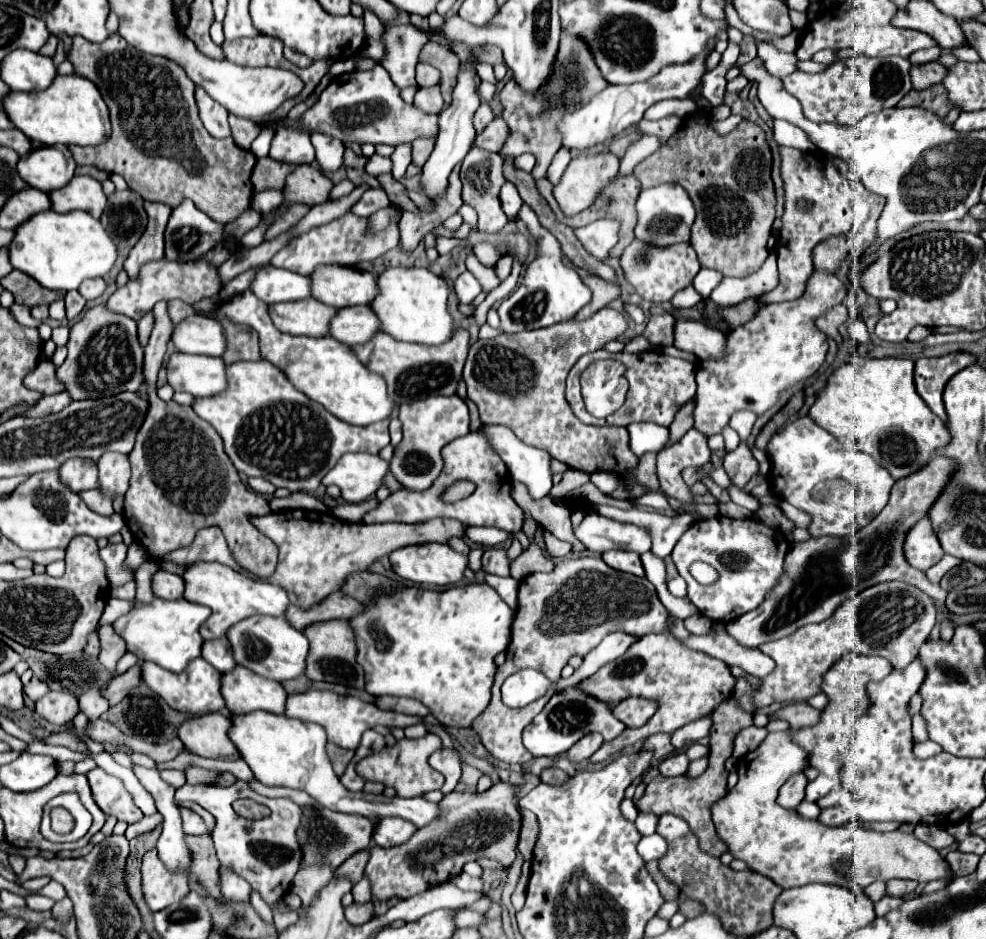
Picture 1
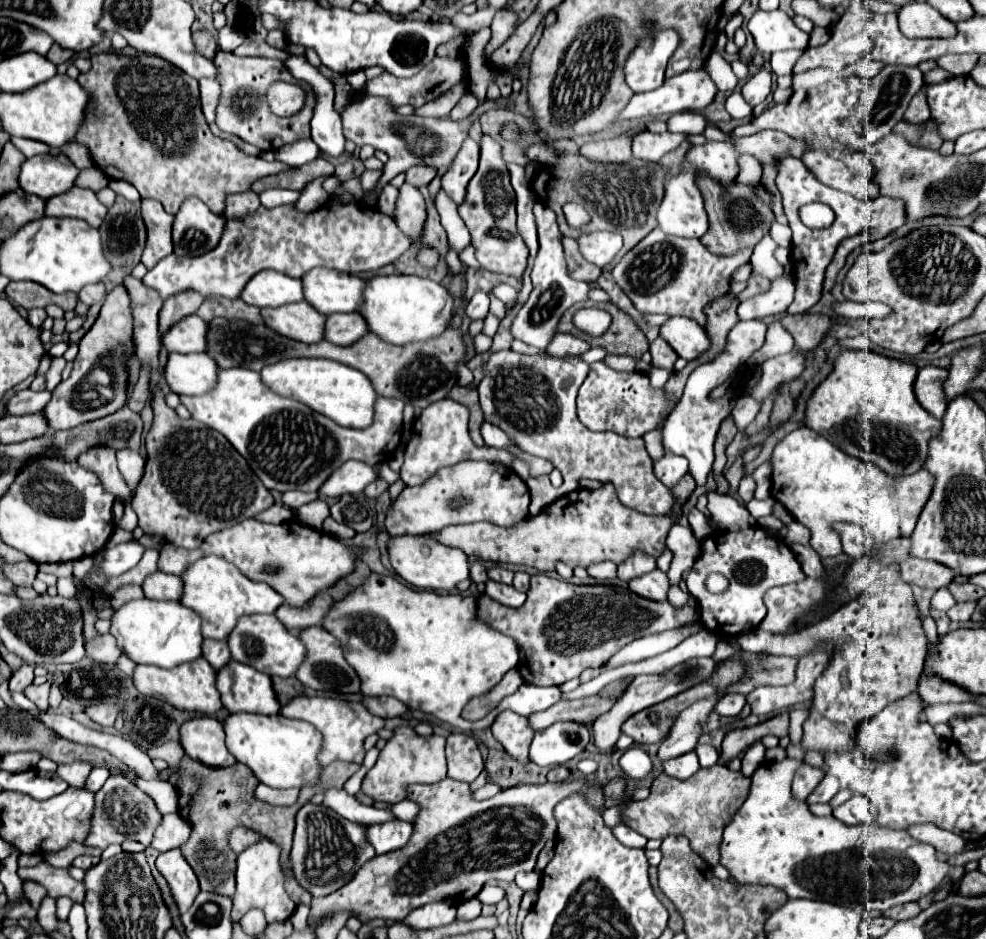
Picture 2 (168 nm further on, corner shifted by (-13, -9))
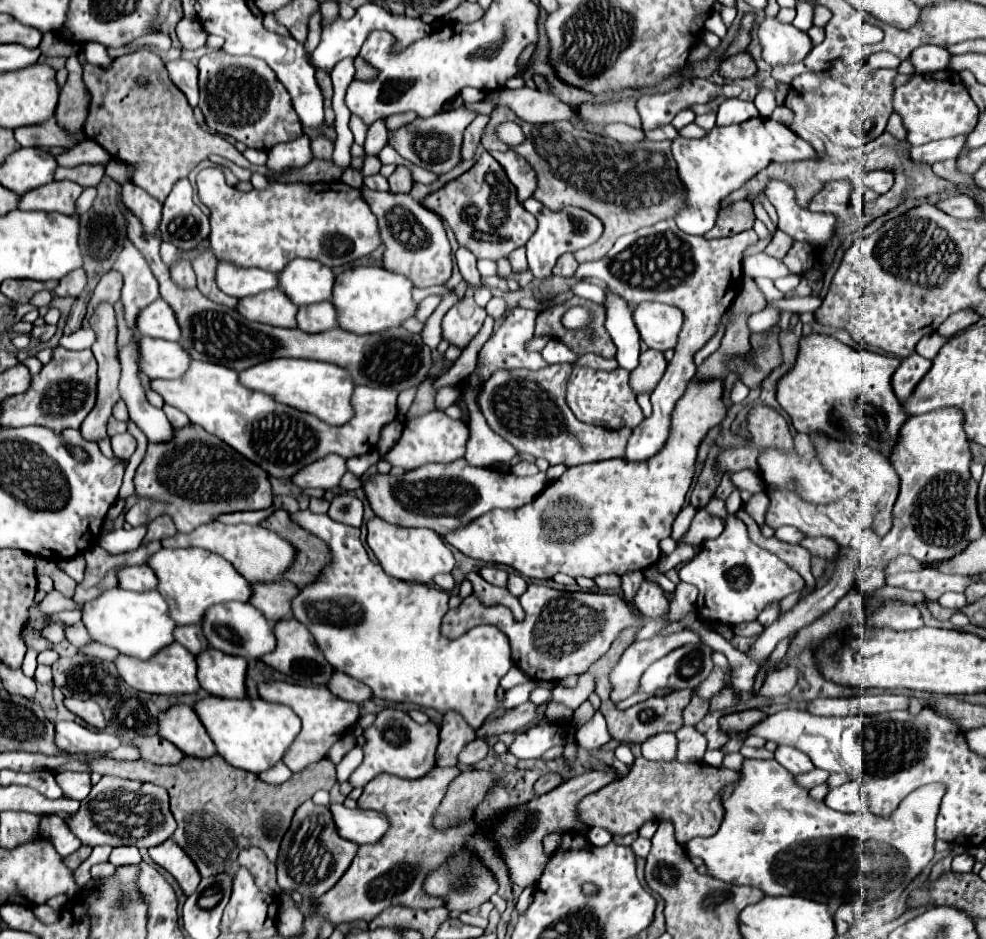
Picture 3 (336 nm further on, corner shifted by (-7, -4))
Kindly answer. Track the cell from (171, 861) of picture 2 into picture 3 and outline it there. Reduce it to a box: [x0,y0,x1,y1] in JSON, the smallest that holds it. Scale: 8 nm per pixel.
[149,839,201,895]

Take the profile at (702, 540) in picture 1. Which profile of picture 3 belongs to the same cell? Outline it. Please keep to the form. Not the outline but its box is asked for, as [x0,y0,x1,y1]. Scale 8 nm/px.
[679,515,805,625]

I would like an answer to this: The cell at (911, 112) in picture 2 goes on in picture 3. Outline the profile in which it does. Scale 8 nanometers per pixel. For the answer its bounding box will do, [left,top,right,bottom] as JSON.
[887,113,907,139]

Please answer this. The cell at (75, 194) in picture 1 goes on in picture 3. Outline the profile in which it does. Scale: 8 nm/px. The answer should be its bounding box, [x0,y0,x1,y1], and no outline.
[19,181,83,215]

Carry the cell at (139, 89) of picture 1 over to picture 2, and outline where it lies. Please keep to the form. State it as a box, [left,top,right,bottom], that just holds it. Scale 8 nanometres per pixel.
[77,52,289,214]

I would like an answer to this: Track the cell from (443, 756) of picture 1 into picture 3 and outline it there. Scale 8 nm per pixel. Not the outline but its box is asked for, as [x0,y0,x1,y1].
[437,711,475,767]

